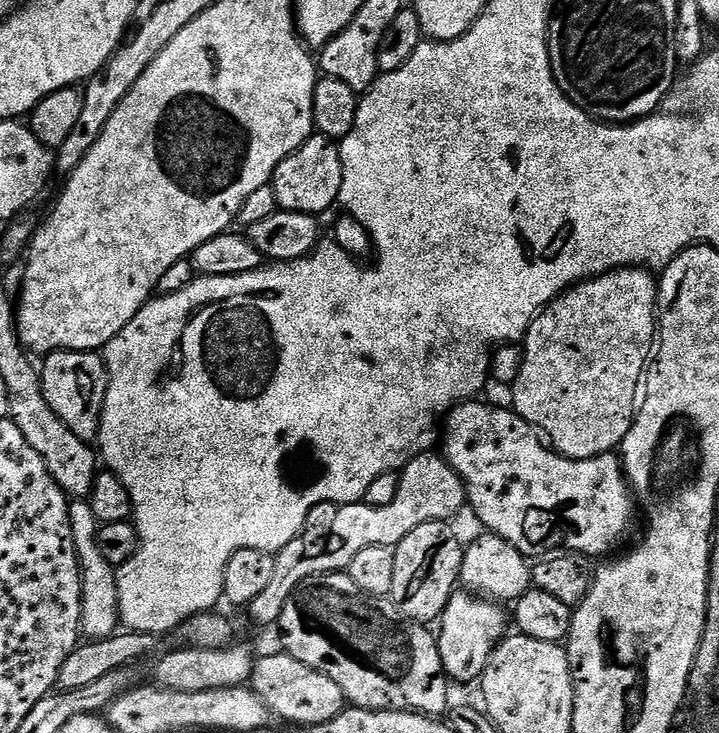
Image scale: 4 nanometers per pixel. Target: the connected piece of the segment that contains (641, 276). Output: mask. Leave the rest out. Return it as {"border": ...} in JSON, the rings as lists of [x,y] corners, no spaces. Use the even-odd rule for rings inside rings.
{"border":[[[616,268],[613,272],[595,276],[593,280],[581,280],[580,283],[572,285],[567,292],[557,296],[555,300],[551,300],[548,307],[540,311],[534,318],[532,325],[528,327],[528,333],[524,335],[522,341],[524,350],[522,370],[510,386],[510,392],[512,392],[510,404],[524,421],[546,437],[547,443],[560,455],[568,457],[569,460],[585,460],[595,456],[606,456],[615,453],[626,438],[626,434],[636,418],[638,393],[641,391],[642,381],[645,379],[646,369],[650,363],[650,353],[654,348],[657,295],[658,280],[651,271],[643,268]]]}

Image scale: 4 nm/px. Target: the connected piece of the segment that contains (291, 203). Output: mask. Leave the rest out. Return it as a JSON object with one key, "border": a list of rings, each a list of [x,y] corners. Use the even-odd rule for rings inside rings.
{"border":[[[313,134],[294,154],[276,167],[271,178],[276,203],[286,212],[319,214],[337,203],[342,187],[342,158],[339,147],[327,136]]]}

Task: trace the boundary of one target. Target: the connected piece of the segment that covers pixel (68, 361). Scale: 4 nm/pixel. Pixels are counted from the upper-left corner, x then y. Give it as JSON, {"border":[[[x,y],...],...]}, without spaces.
{"border":[[[99,351],[50,352],[43,360],[40,385],[46,402],[50,402],[50,410],[54,410],[54,414],[58,414],[78,438],[95,441],[100,434],[100,415],[108,389],[108,369],[104,367],[103,355]]]}

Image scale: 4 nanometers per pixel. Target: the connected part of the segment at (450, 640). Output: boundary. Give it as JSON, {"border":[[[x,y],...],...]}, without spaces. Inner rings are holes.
{"border":[[[457,590],[452,593],[446,610],[438,621],[438,643],[444,672],[449,681],[468,684],[479,681],[484,675],[484,667],[488,665],[490,654],[497,644],[504,639],[504,612],[499,603],[473,594],[467,590]]]}

